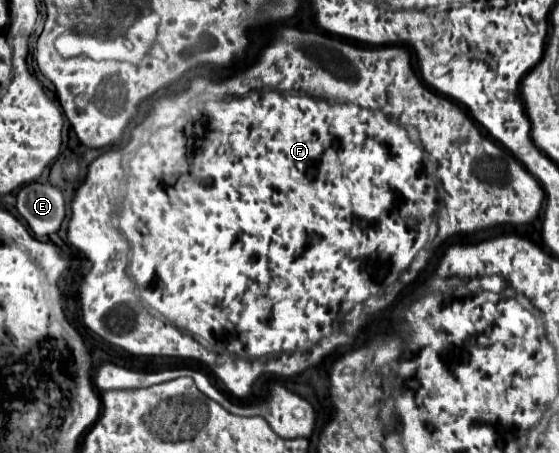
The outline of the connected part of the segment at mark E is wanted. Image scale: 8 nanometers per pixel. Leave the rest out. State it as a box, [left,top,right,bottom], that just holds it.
[17,183,65,237]

